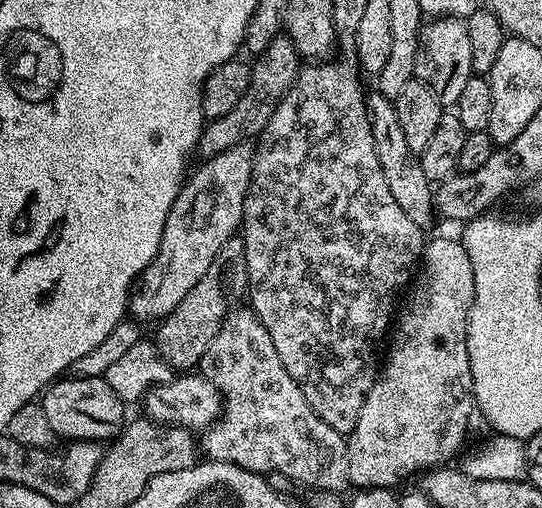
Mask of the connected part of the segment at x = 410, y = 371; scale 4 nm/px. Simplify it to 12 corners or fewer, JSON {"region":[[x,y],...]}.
{"region":[[427,239],[348,433],[355,489],[453,461],[472,262]]}

